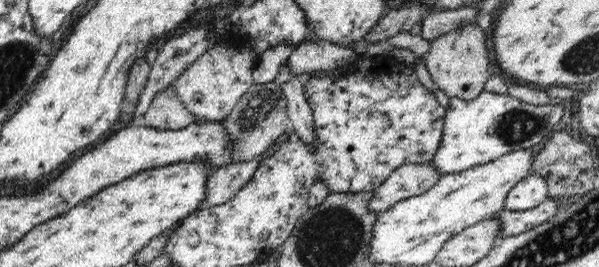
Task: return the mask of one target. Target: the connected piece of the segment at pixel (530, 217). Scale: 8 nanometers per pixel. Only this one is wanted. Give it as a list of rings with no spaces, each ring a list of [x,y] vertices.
[[[547,197],[537,207],[525,211],[501,210],[496,217],[501,224],[501,238],[512,237],[530,231],[561,211],[558,199]]]

